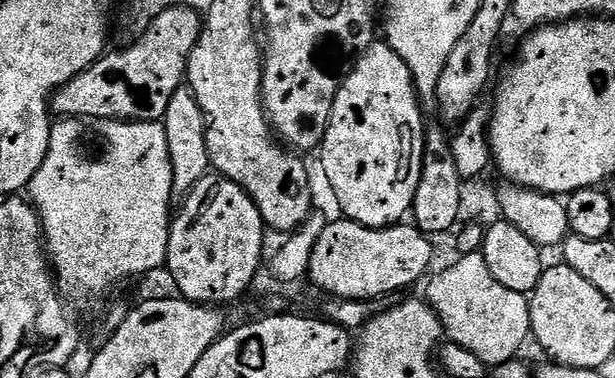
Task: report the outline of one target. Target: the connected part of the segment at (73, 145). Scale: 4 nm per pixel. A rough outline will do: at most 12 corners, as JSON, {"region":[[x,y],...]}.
{"region":[[52,122],[29,184],[58,286],[87,303],[166,264],[162,122]]}

